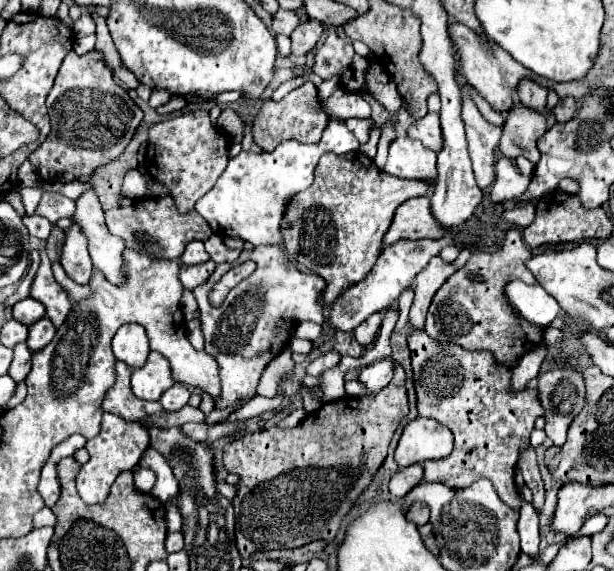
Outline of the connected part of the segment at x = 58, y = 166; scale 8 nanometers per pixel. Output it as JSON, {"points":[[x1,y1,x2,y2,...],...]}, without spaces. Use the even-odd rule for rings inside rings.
{"points":[[96,50,84,56,74,52,66,54,46,98,46,106,52,132,28,158,42,180,54,180,62,172,70,172,76,178,92,174,98,166,108,164,124,152,142,122,142,110,114,82,112,72]]}

